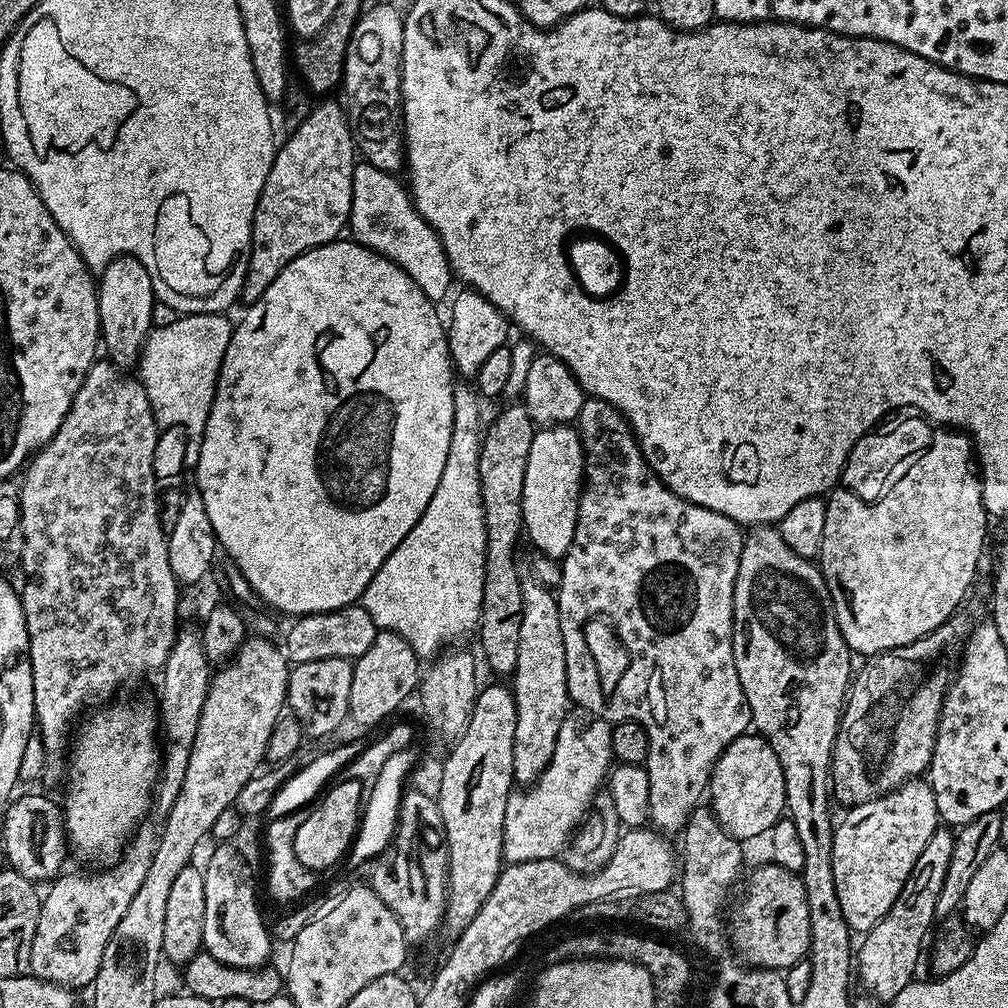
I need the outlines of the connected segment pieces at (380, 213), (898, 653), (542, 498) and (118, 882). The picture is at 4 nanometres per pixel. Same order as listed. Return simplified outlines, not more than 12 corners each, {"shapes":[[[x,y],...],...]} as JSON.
{"shapes":[[[354,170],[348,232],[434,302],[454,273],[393,173]],[[974,620],[859,665],[832,747],[844,806],[932,764]],[[566,424],[533,435],[526,540],[559,561],[574,542],[584,447]],[[143,828],[109,872],[43,893],[31,975],[95,985],[106,942],[150,870]]]}

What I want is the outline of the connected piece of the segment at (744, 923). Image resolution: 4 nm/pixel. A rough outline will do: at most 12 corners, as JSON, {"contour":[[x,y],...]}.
{"contour":[[765,862],[726,932],[753,969],[808,956],[810,910],[797,873]]}

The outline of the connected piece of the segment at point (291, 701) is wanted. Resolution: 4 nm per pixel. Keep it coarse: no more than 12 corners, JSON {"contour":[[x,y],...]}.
{"contour":[[318,658],[289,671],[286,708],[305,737],[349,719],[352,665]]}

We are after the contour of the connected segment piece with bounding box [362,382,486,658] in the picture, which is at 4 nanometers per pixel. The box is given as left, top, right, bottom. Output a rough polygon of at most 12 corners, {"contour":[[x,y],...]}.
{"contour":[[455,385],[422,518],[362,597],[421,658],[480,622],[480,403]]}

